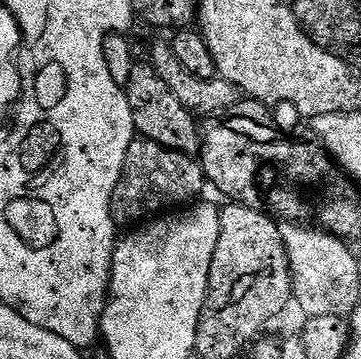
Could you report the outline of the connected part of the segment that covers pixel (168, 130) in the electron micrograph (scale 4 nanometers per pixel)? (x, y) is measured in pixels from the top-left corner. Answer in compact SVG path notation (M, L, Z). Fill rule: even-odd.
M134 63L131 67L130 81L123 88L131 103L133 128L144 140L154 141L168 149L190 155L200 150L203 133L199 128L198 118L185 109L183 103L179 103L179 99L175 99L171 87L167 87L167 83L159 79L153 64Z

